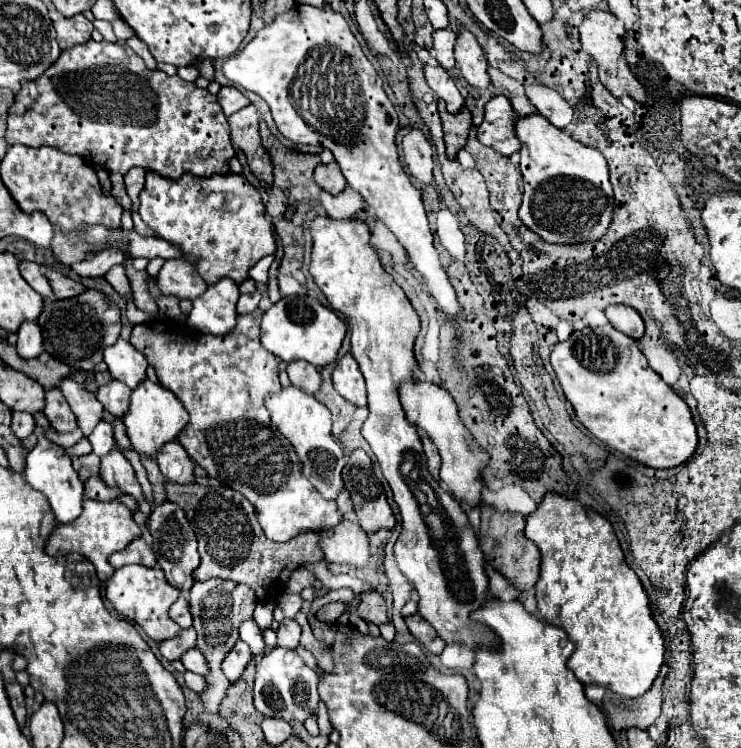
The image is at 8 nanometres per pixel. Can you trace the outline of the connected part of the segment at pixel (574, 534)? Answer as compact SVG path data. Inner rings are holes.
M545 496L537 510L527 516L525 536L541 550L541 576L535 584L539 614L545 622L561 626L575 644L567 666L583 684L599 684L625 698L645 694L665 660L665 638L653 618L647 590L635 570L625 562L611 522L579 502L563 496Z

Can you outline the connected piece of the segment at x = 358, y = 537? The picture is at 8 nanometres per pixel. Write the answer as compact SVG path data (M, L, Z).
M345 518L341 524L321 532L321 548L327 562L335 564L363 568L371 558L369 538L353 518Z

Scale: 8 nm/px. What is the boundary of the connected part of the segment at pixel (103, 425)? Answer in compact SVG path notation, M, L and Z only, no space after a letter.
M99 422L93 432L87 436L87 440L91 442L93 446L93 452L97 456L105 456L113 446L115 446L115 440L113 440L113 426L109 422Z

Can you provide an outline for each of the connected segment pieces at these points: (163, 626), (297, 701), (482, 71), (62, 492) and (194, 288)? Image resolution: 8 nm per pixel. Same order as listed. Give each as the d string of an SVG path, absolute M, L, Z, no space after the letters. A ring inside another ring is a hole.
M147 566L117 568L113 572L113 576L107 580L105 596L115 606L117 612L121 612L125 618L133 620L135 624L139 624L145 630L145 634L149 638L153 638L155 642L173 638L181 630L167 614L169 606L179 598L179 590L173 588L165 580L165 572L161 572L159 566L153 566L153 568L147 568Z
M271 648L263 658L257 662L255 674L255 708L263 716L273 716L281 720L305 720L317 708L319 694L317 694L317 676L305 664L305 660L291 648Z
M461 30L455 44L455 60L461 76L473 88L487 88L491 84L487 74L487 58L475 36L467 30Z
M35 430L37 444L35 448L27 454L27 468L25 468L25 482L35 488L37 492L45 494L45 498L51 504L51 510L57 518L57 522L69 522L75 520L81 514L81 500L83 500L83 484L77 476L77 472L71 466L71 458L63 452L61 446L53 444L43 436L43 430Z
M185 260L165 262L157 276L157 286L163 294L189 298L189 300L195 300L207 288L207 284L197 276L195 268Z

